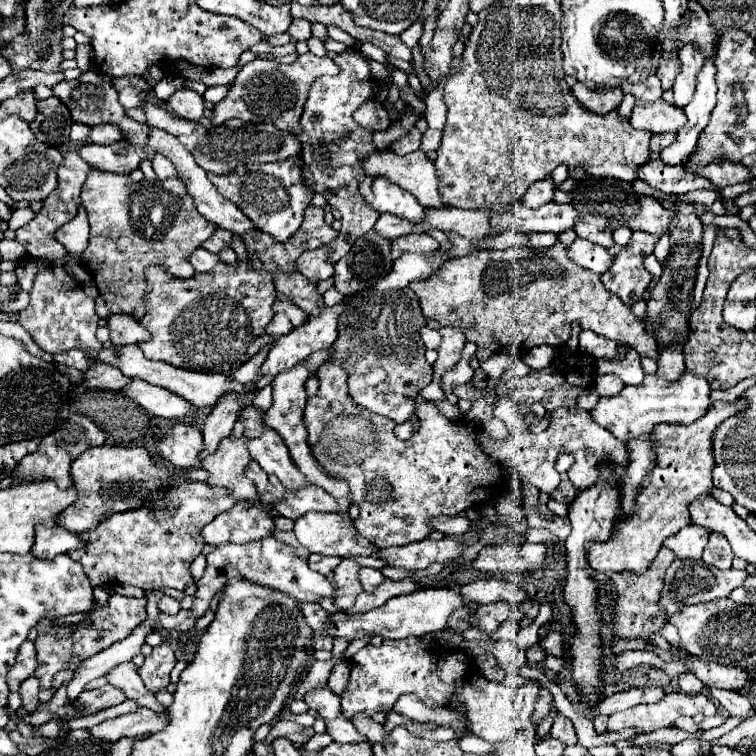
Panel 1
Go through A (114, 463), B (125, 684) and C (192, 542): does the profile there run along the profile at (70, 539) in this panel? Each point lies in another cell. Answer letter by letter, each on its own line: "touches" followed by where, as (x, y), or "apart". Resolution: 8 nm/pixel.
A: touches (67, 529)
B: apart
C: touches (78, 548)

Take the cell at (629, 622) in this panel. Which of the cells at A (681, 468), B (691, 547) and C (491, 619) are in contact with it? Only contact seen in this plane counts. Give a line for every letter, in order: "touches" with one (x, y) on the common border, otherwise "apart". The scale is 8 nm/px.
A: touches (637, 573)
B: touches (669, 550)
C: apart

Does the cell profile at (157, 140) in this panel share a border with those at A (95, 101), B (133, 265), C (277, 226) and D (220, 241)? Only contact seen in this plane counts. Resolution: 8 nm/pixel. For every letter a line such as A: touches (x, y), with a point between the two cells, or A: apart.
A: touches (147, 138)
B: touches (194, 204)
C: touches (230, 201)
D: touches (226, 229)

